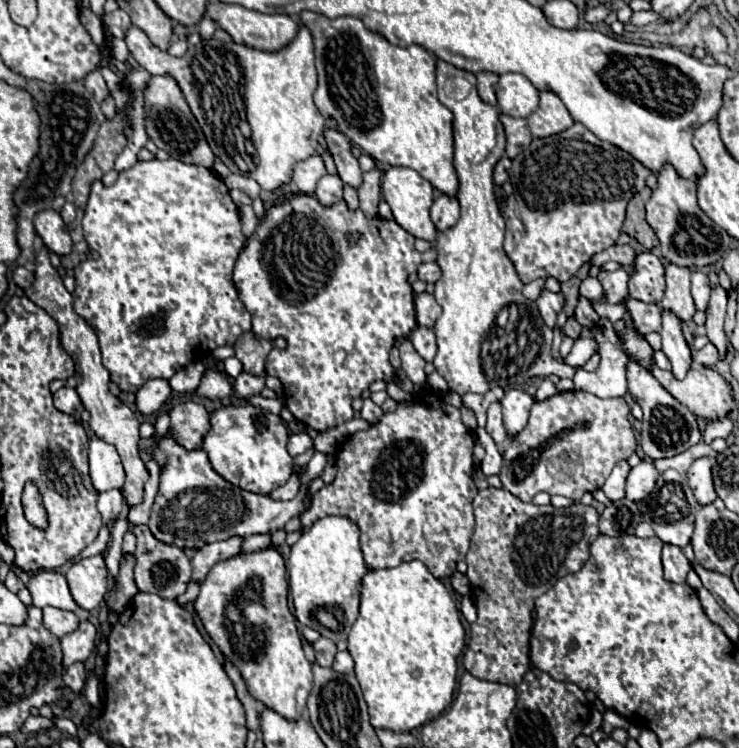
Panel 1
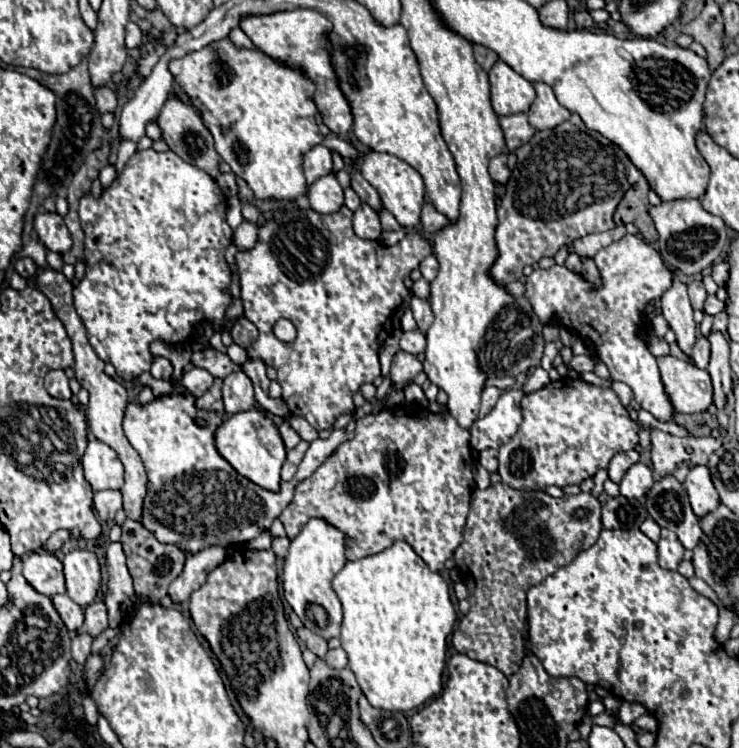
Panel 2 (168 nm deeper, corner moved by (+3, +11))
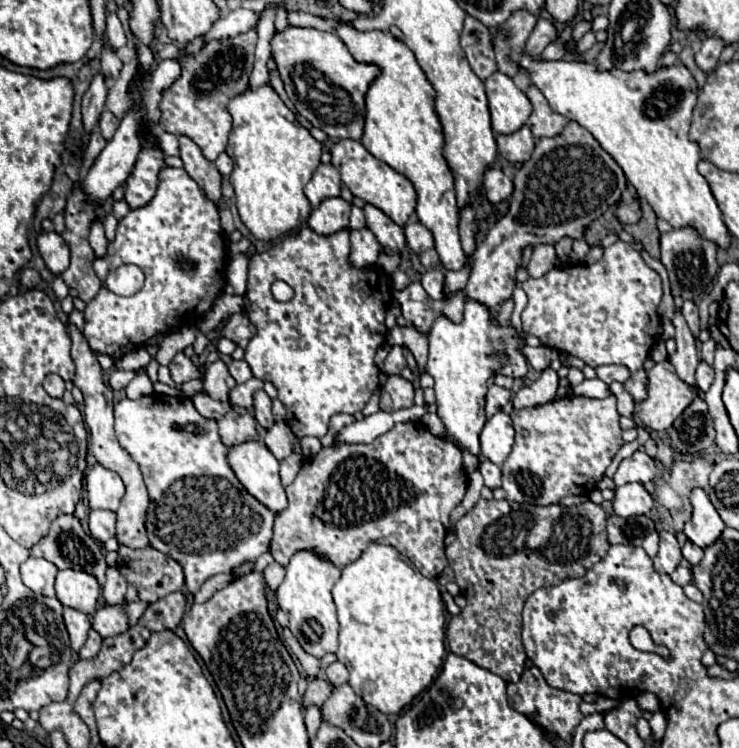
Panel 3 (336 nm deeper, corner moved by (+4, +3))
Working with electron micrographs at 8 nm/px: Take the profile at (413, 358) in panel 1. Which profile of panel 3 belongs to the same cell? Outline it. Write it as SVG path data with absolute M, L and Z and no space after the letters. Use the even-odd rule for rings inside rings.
M388 376L386 384L382 386L380 396L380 410L394 412L400 408L410 408L414 404L414 384L402 376Z

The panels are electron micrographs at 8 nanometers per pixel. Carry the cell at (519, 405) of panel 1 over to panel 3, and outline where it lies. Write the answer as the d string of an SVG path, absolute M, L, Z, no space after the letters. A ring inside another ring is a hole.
M496 412L490 420L486 420L480 432L480 454L494 464L502 464L510 454L514 444L514 428L512 420L506 412Z

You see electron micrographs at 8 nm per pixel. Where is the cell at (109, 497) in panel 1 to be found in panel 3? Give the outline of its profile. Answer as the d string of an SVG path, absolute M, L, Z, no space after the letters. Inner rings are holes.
M90 510L90 532L96 540L106 542L116 532L116 512L112 510Z

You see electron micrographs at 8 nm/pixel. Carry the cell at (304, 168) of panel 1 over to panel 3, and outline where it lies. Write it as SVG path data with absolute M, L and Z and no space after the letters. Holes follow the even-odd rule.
M320 164L314 170L310 182L306 184L304 194L308 196L310 204L316 208L324 198L340 196L340 186L342 186L342 180L338 176L338 170L332 164Z

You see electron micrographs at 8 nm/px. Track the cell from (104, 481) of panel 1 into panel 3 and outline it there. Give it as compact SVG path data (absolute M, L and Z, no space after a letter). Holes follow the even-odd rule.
M98 462L86 472L86 490L90 508L116 510L124 496L124 484L120 476Z

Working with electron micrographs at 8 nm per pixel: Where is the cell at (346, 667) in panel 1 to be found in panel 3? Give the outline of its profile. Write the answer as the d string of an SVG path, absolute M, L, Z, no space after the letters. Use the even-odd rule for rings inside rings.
M334 662L326 668L326 676L334 686L342 686L348 682L348 668L342 662Z

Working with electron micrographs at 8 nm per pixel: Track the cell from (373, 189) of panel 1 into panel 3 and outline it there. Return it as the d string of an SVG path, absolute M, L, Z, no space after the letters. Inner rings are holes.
M368 228L352 230L350 232L350 246L352 246L350 262L358 264L358 268L372 268L378 254L382 252L380 242L376 240L376 236Z

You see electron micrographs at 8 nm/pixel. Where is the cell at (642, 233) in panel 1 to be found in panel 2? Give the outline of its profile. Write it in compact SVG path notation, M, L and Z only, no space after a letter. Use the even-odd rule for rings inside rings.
M641 178L637 184L633 184L633 186L625 192L623 200L619 202L617 214L619 214L619 218L621 218L623 224L633 222L633 224L639 228L639 232L643 234L643 238L645 238L649 244L653 244L653 242L657 242L659 236L657 236L657 230L655 230L653 220L651 220L651 216L649 216L647 192L649 192L649 184L647 184L645 178Z

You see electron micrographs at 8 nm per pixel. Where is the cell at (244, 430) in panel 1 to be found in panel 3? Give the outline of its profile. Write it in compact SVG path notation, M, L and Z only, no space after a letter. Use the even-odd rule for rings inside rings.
M248 440L242 444L234 444L228 448L228 464L234 470L236 478L240 484L254 496L258 498L264 506L268 506L272 512L282 512L286 508L286 494L284 486L278 476L278 460L276 456L268 450L268 446L260 440Z

